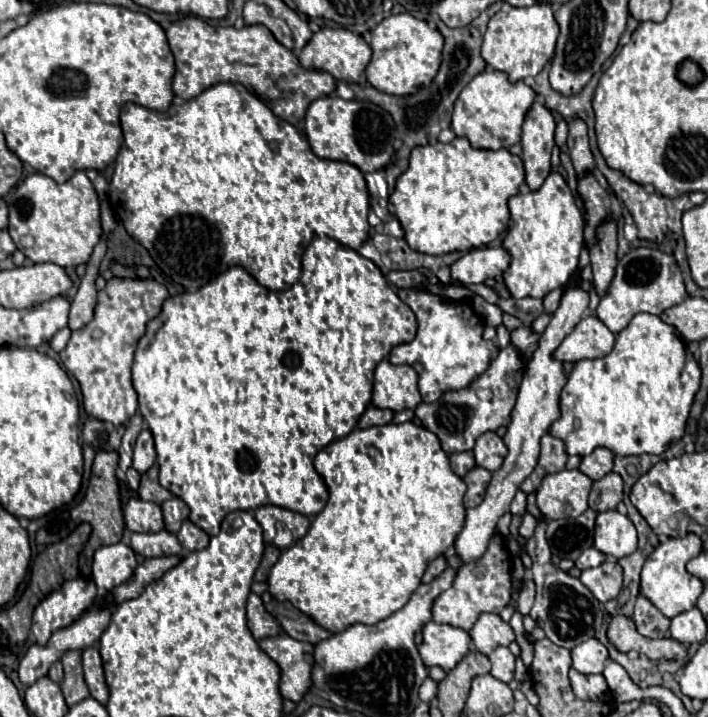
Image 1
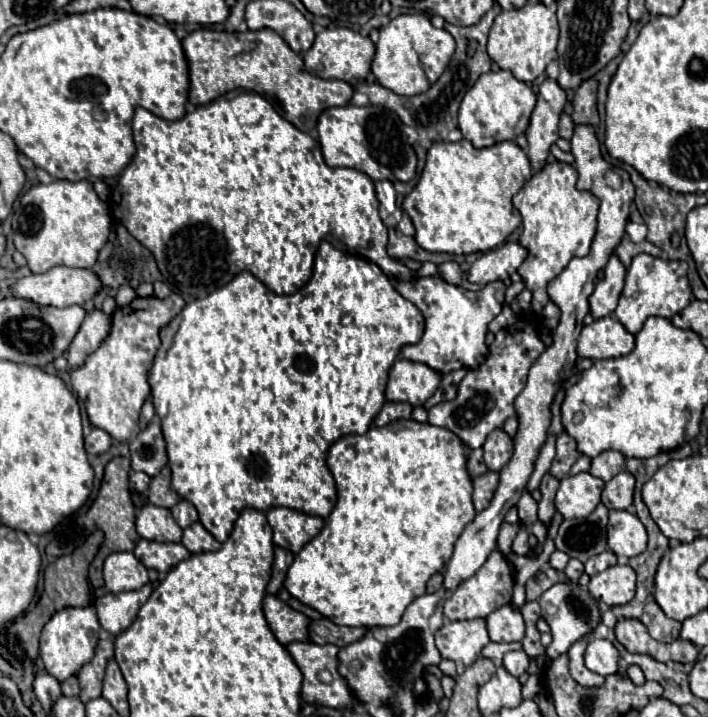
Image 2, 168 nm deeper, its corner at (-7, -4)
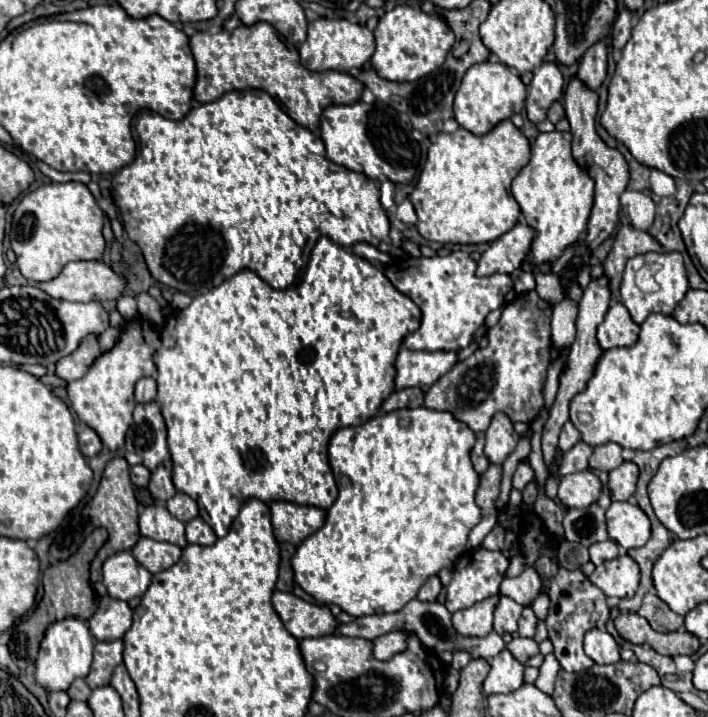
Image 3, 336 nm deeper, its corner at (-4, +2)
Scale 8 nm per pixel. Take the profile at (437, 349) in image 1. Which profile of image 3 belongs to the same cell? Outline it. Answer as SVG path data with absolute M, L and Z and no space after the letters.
M454 251L446 257L400 259L386 267L386 277L392 285L408 295L422 311L422 325L404 339L404 345L414 351L460 351L474 341L474 333L484 323L484 317L504 303L504 295L512 289L510 275L476 277L476 261L464 251Z

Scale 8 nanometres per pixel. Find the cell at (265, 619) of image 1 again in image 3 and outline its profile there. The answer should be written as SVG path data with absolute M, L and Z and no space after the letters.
M274 591L272 605L274 605L276 613L280 615L288 633L294 635L298 641L306 639L306 637L330 635L334 631L334 627L338 625L338 621L330 613L330 609L306 603L306 601L298 599L294 593Z

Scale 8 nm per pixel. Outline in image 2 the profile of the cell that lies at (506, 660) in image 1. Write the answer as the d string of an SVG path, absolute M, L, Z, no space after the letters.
M519 649L519 651L509 651L509 653L505 653L505 657L503 657L505 669L507 669L511 675L515 675L515 677L519 677L521 673L527 671L529 661L531 661L531 657L529 657L523 649Z

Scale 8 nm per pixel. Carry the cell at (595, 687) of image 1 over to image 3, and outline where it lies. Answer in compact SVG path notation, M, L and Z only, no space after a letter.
M558 569L552 583L550 583L550 609L548 609L548 637L554 643L554 655L560 663L560 667L568 673L578 673L586 671L594 665L594 661L584 653L582 649L582 639L584 633L604 625L608 621L610 609L606 605L606 595L594 587L588 577L578 569L578 571L568 571L568 569Z

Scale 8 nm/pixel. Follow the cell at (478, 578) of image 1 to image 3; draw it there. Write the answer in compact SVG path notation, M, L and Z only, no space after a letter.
M484 547L476 549L476 551L468 551L460 557L460 561L454 565L454 577L452 583L446 589L446 609L450 613L460 611L460 609L468 609L470 605L484 601L488 597L500 595L500 583L506 577L508 571L508 559L500 553L500 551L488 551Z

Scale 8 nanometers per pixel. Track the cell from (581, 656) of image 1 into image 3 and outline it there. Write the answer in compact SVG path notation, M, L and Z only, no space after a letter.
M590 629L586 633L586 637L584 637L584 651L598 665L618 663L620 661L620 647L618 647L618 643L614 641L614 637L608 631L602 631L602 629Z

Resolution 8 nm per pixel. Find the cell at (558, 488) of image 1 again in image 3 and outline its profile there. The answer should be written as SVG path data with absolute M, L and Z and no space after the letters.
M578 471L560 479L558 501L564 507L584 509L600 497L602 483L592 471Z

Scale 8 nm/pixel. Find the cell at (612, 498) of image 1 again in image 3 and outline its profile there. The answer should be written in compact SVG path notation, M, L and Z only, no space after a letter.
M624 461L620 467L610 471L608 487L612 501L628 501L628 497L634 493L638 481L638 467L630 461Z

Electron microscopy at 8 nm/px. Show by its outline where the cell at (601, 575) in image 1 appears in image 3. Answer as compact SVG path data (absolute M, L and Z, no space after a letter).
M628 555L616 557L612 561L604 561L590 575L590 581L606 597L632 597L638 589L638 581L640 581L638 563Z

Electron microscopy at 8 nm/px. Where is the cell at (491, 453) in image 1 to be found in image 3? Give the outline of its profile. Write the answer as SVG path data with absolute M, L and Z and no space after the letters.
M496 413L492 417L490 427L486 429L486 445L484 455L490 463L502 465L502 461L514 451L518 443L518 433L512 427L512 421L504 413Z

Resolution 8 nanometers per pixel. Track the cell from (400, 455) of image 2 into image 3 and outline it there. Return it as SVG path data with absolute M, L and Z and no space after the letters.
M416 407L416 409L398 409L386 415L378 415L372 417L370 421L358 425L358 427L342 427L338 429L328 445L328 459L330 459L330 467L334 471L336 477L336 485L338 485L338 499L334 501L334 505L328 509L326 513L326 521L322 525L322 529L318 529L316 533L312 533L308 539L302 541L302 545L296 549L294 557L292 557L292 569L294 569L294 581L308 593L312 595L316 601L320 603L334 603L338 605L342 611L346 611L352 617L364 617L364 615L374 615L374 613L396 613L400 611L408 601L412 601L420 589L420 585L436 575L442 567L454 567L454 563L458 561L458 557L464 553L466 549L466 541L468 541L468 533L470 529L480 523L480 507L474 503L474 493L478 489L478 473L474 471L472 463L470 463L470 449L474 447L474 431L456 421L450 413L446 411L434 411L428 407Z

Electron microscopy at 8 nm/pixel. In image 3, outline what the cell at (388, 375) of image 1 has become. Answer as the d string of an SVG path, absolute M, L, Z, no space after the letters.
M402 347L396 357L396 389L430 387L456 363L454 351L410 351Z

